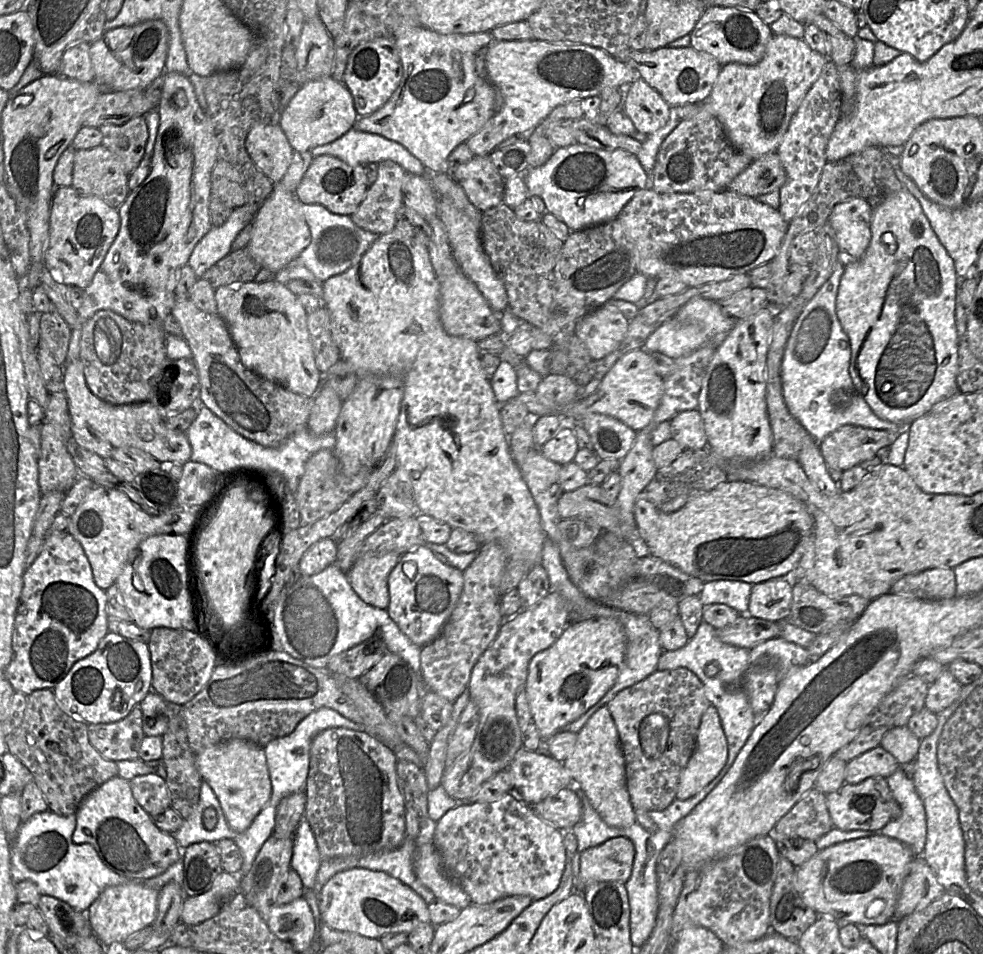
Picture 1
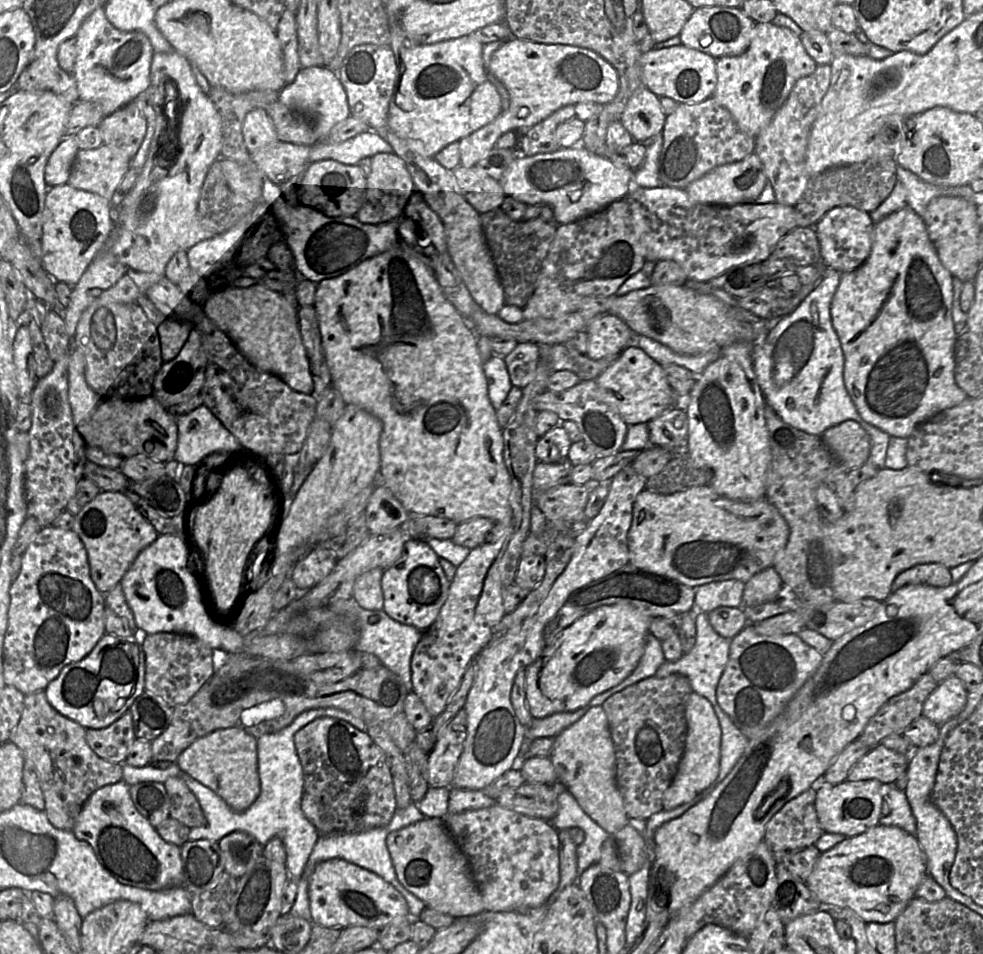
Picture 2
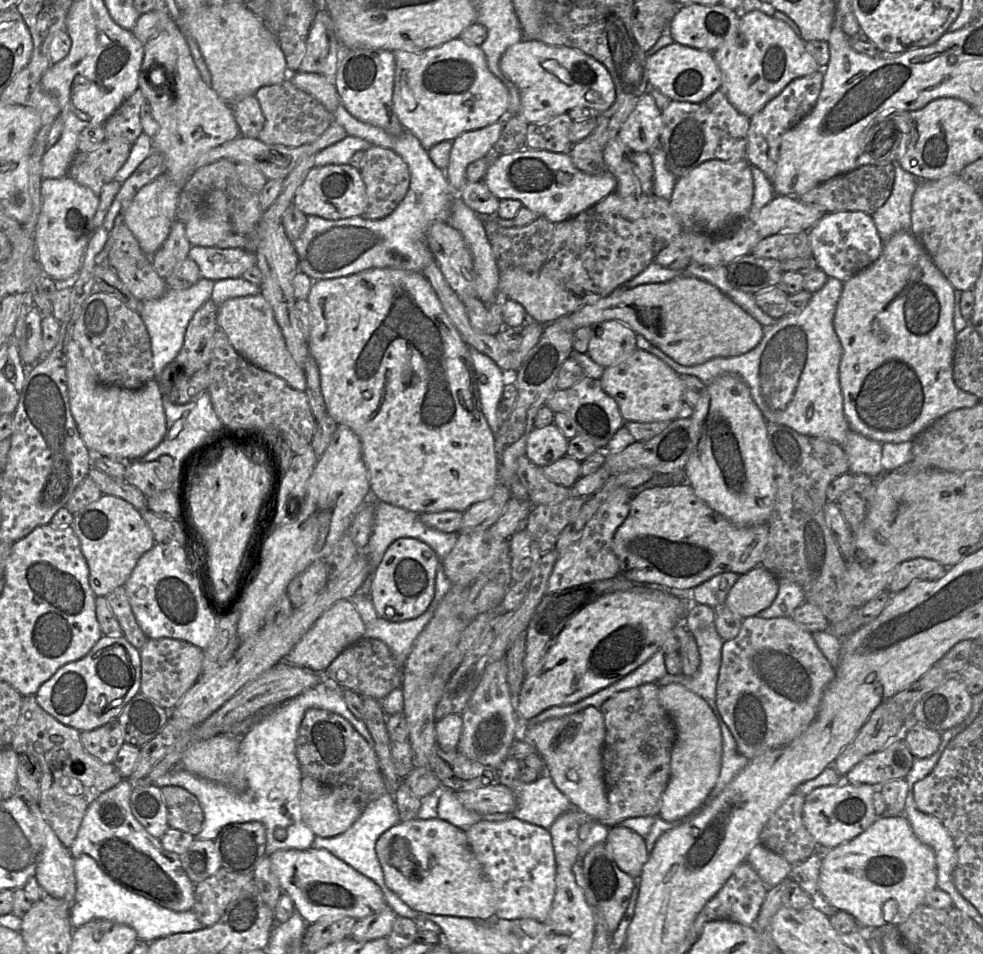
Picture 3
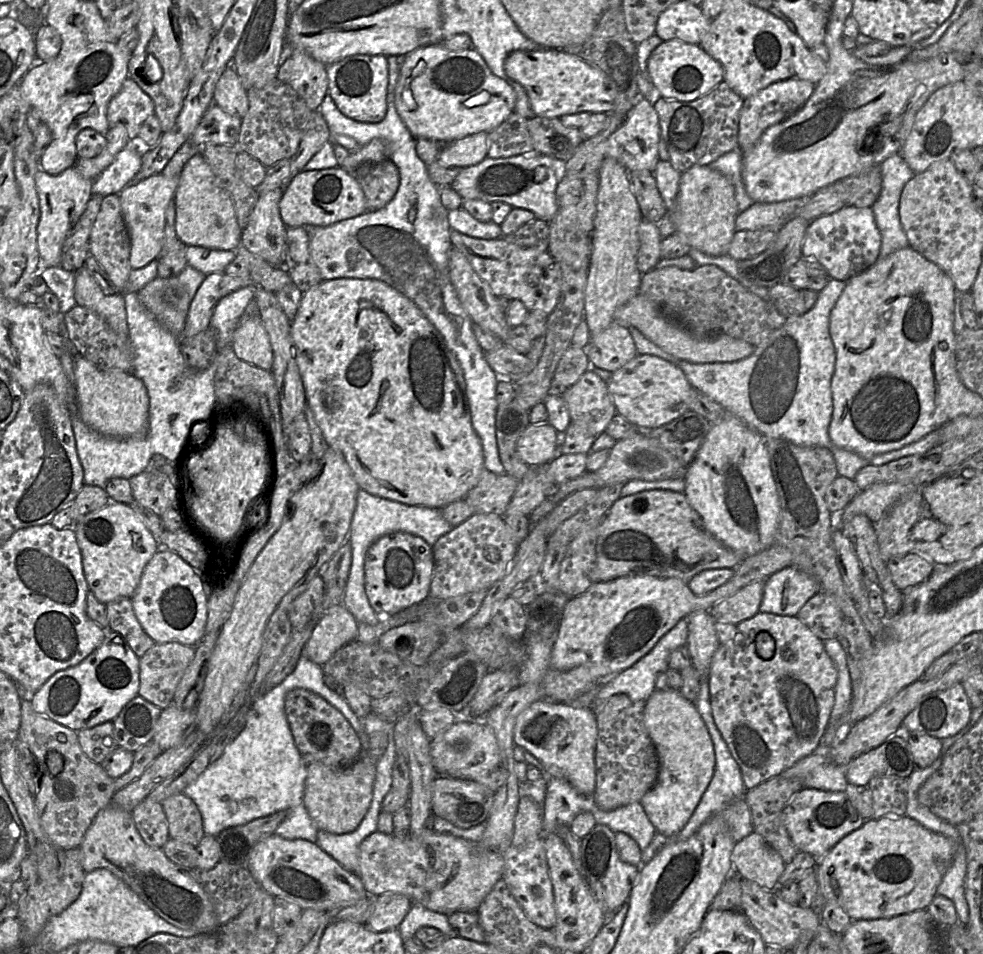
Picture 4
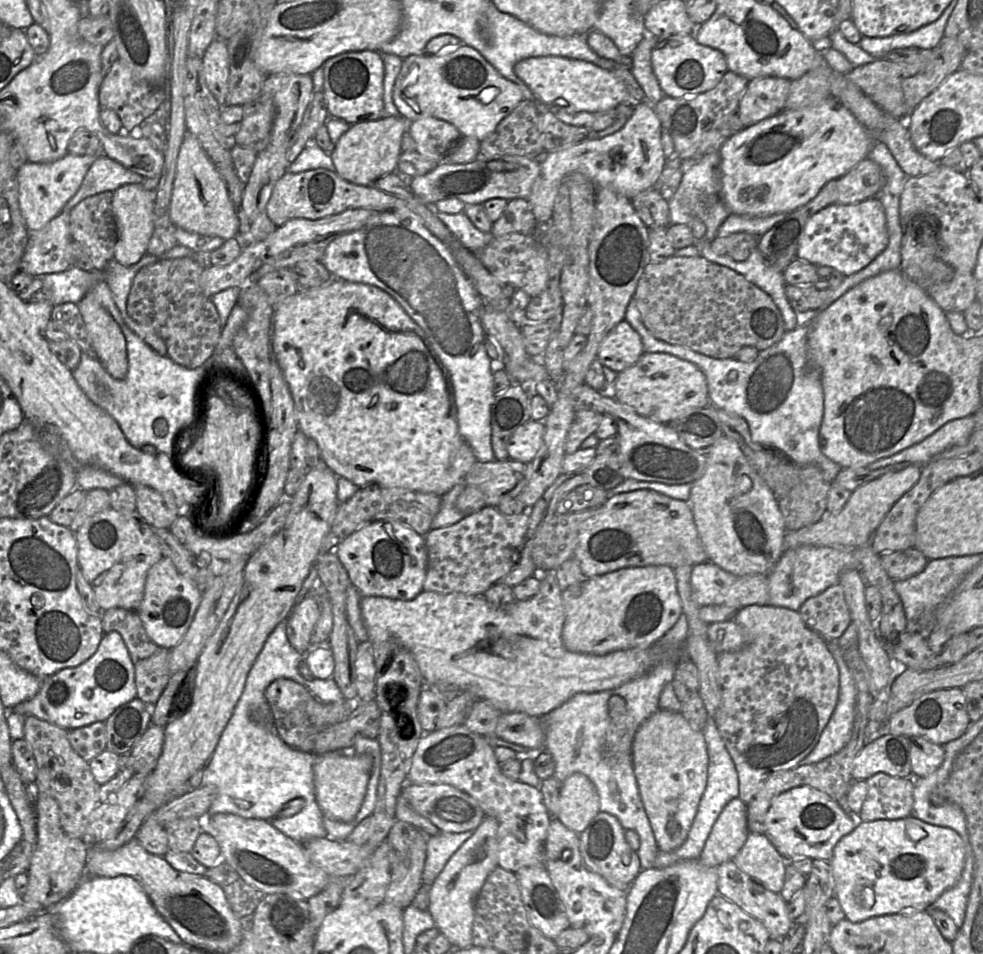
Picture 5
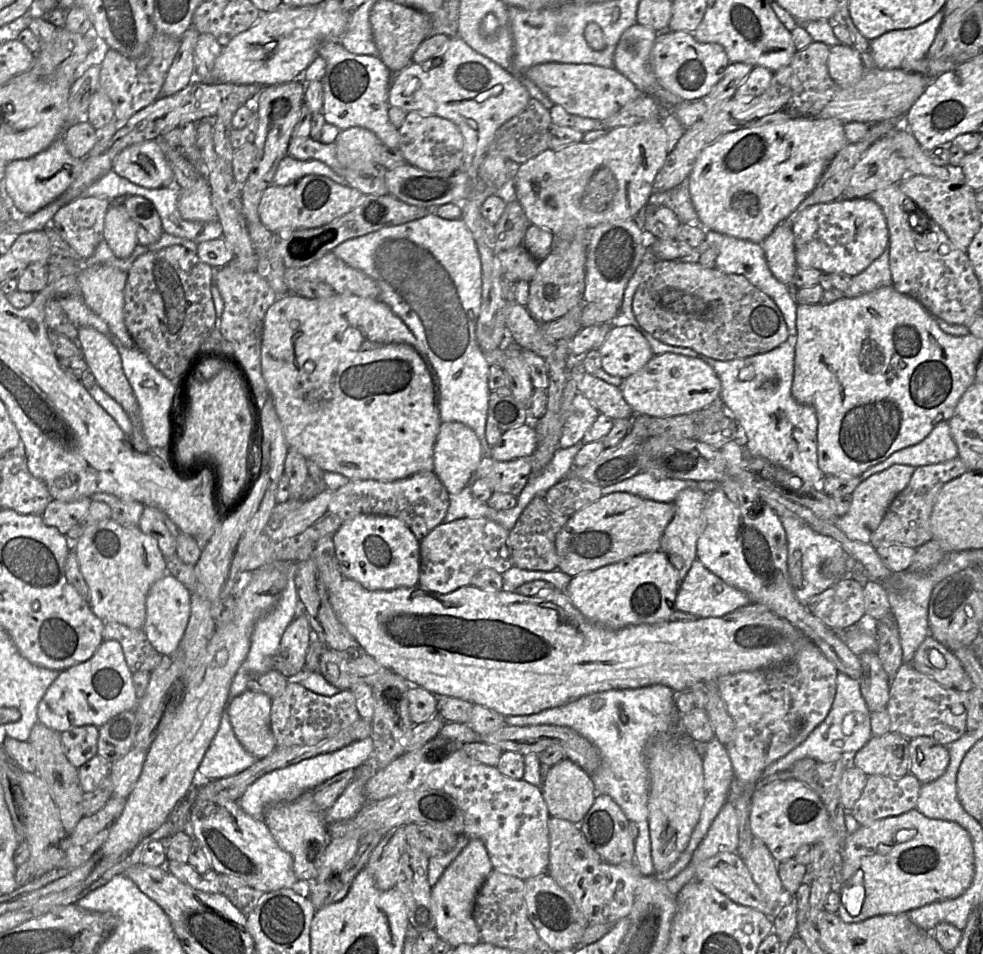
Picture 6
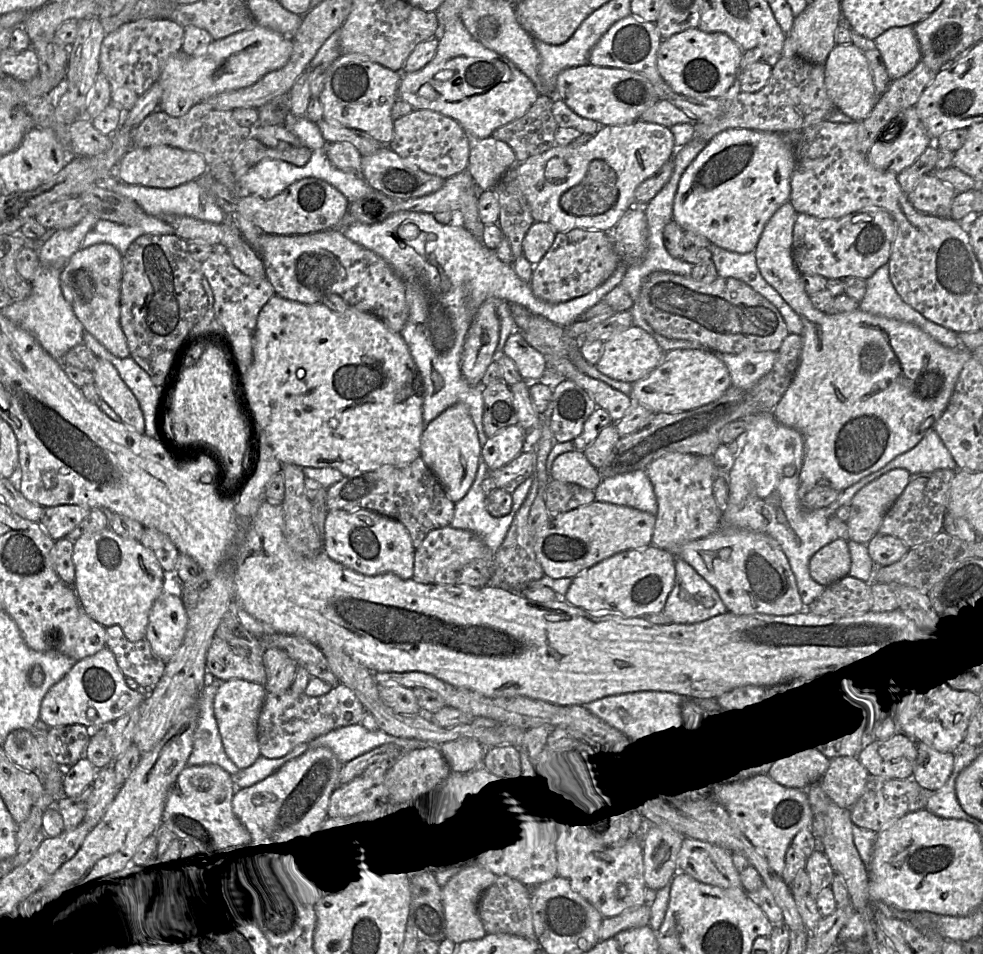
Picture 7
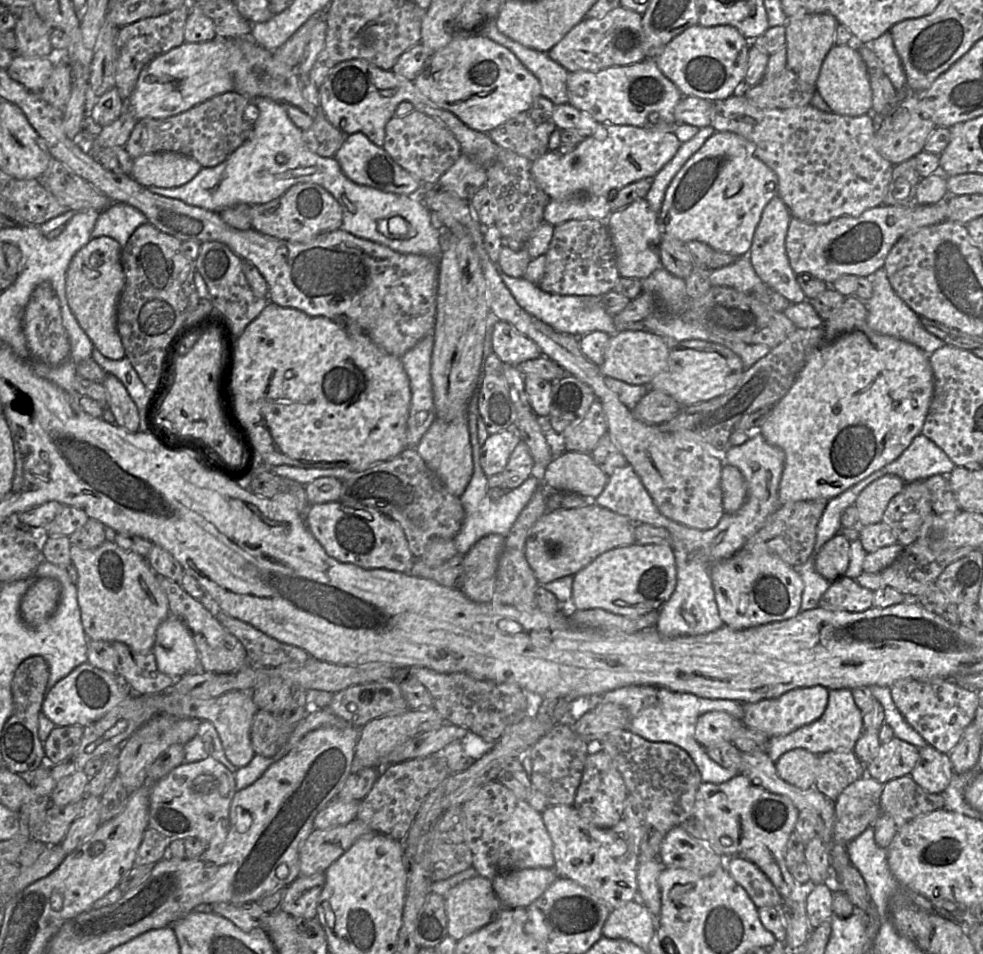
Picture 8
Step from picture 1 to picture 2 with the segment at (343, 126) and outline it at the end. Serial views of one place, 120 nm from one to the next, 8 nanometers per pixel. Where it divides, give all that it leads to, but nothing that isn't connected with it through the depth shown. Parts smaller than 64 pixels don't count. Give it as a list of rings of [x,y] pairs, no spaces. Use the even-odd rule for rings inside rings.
[[[326,66],[301,68],[295,80],[279,91],[279,101],[293,111],[315,115],[314,130],[319,142],[327,138],[334,126],[351,116],[346,91],[337,74]]]

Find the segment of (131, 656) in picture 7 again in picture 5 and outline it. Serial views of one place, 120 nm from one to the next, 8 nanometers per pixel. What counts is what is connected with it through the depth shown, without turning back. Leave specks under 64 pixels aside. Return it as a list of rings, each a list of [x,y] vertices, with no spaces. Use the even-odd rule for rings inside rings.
[[[110,608],[102,616],[104,633],[118,632],[134,664],[156,653],[159,647],[148,637],[142,621],[134,610]]]

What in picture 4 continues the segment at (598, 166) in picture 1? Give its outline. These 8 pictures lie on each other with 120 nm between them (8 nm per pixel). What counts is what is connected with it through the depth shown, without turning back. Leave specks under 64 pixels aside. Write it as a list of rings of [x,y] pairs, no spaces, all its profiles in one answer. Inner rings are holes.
[[[532,153],[500,158],[486,156],[481,162],[462,168],[450,187],[463,200],[479,199],[489,203],[502,201],[513,208],[530,210],[536,218],[550,221],[558,211],[556,188],[560,179],[560,162],[547,155]]]

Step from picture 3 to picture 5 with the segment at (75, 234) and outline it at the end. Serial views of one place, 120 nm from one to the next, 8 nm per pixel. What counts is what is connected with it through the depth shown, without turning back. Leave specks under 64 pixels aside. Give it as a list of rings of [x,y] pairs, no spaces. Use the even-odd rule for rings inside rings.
[[[66,154],[54,162],[26,162],[17,169],[19,187],[19,206],[30,232],[43,228],[56,217],[68,200],[75,195],[81,183],[95,160],[104,154],[78,156]]]

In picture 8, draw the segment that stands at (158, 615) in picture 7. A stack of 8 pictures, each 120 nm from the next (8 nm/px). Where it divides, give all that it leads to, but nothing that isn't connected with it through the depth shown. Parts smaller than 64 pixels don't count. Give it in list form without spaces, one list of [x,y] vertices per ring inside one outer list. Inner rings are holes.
[[[174,616],[167,617],[158,626],[153,653],[158,669],[174,679],[203,672],[200,670],[198,651],[190,631]]]

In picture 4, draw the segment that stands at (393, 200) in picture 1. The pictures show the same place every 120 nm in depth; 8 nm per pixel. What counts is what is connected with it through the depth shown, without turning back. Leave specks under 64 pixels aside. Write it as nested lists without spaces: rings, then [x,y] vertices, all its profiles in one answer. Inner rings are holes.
[[[391,159],[362,164],[353,174],[363,189],[367,211],[385,207],[399,187],[399,171]]]

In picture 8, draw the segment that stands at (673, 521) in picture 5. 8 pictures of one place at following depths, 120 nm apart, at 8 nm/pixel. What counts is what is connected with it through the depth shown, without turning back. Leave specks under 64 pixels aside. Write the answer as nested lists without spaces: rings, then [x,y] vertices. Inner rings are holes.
[[[594,502],[573,509],[550,510],[529,531],[526,560],[539,585],[544,585],[564,576],[574,576],[608,550],[636,543],[634,530],[633,521]]]

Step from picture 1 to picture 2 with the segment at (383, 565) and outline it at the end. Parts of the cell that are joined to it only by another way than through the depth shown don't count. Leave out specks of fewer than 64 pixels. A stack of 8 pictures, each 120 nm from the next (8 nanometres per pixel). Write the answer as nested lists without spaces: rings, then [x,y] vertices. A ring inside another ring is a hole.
[[[374,568],[360,576],[354,582],[353,598],[366,610],[383,609],[383,592],[381,579],[385,569]]]

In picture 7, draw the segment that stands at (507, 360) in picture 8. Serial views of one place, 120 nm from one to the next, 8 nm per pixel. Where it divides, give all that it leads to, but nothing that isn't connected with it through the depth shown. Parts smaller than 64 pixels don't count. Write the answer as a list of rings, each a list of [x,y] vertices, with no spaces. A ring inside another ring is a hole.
[[[521,331],[509,335],[503,354],[513,360],[523,380],[533,382],[543,378],[547,367],[545,355],[532,347]]]

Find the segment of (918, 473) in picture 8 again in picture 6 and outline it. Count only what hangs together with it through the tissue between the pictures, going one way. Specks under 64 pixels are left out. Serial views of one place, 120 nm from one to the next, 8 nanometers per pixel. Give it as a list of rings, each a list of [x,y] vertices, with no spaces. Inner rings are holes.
[[[947,421],[940,422],[921,442],[894,452],[886,460],[865,470],[860,479],[863,481],[896,464],[916,468],[946,462],[957,456],[958,450],[951,436],[949,424]]]

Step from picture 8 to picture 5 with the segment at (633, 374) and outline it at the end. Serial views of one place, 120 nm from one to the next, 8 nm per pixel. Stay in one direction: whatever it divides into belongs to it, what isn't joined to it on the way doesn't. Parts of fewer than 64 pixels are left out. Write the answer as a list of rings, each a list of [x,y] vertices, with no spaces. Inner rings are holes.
[[[619,322],[602,341],[596,358],[617,373],[634,365],[644,354],[638,332],[627,322]]]

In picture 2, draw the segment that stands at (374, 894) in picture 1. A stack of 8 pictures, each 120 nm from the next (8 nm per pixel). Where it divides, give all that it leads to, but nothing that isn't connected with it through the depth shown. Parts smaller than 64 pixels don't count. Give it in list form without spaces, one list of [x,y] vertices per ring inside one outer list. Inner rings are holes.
[[[339,858],[316,865],[309,877],[308,894],[313,922],[325,927],[363,926],[381,930],[395,918],[409,916],[405,898],[390,883],[374,872]]]

